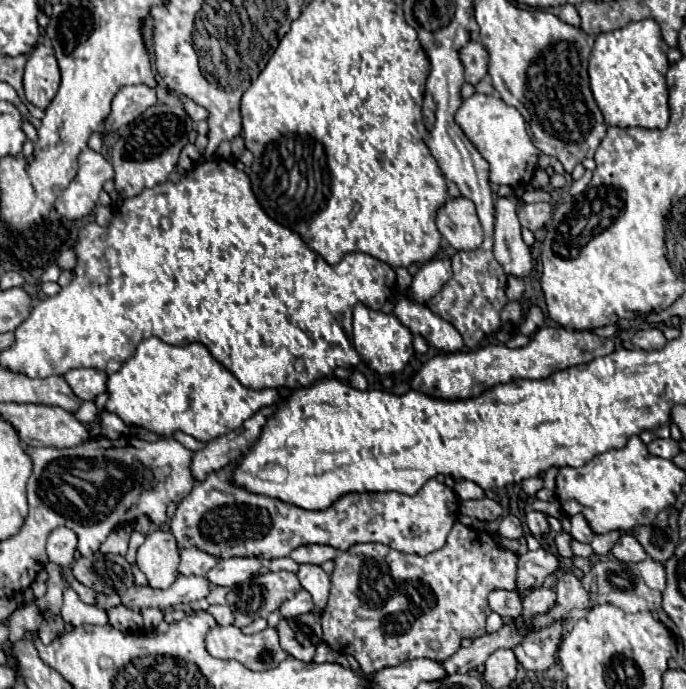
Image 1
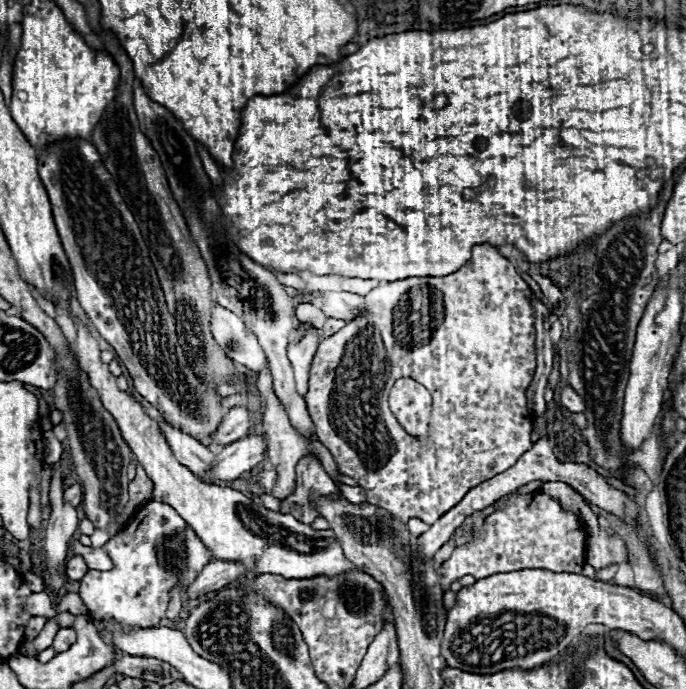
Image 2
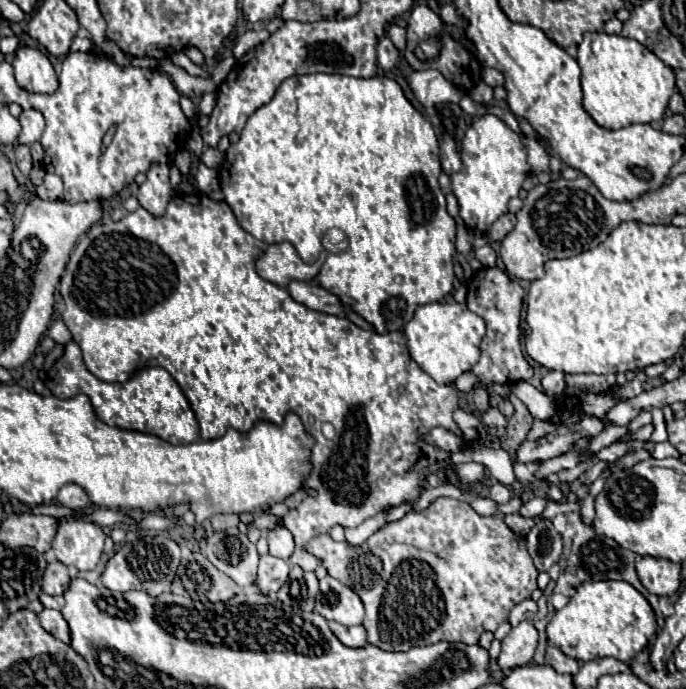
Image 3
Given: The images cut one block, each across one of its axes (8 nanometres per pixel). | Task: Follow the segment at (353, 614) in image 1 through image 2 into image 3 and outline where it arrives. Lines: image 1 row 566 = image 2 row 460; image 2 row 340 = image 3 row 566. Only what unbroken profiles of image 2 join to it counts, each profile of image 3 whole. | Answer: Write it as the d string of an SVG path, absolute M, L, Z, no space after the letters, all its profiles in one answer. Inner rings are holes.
M436 498L428 508L420 510L420 512L416 512L416 510L406 512L404 518L400 518L400 520L396 520L396 522L388 522L384 528L380 528L378 532L374 532L374 534L372 534L364 544L360 544L360 546L352 546L352 544L346 542L346 540L344 540L344 542L336 542L336 540L332 540L330 534L320 534L320 536L312 538L312 540L304 546L304 550L310 552L310 554L314 554L314 556L320 560L320 564L328 570L328 574L330 574L332 578L340 580L342 584L346 584L348 588L352 588L352 590L360 596L360 600L362 600L362 604L364 604L364 610L366 610L366 614L364 614L364 628L366 628L366 632L368 632L368 644L378 646L378 648L382 648L382 650L390 650L390 652L394 652L394 650L404 652L404 650L410 650L410 648L416 648L416 646L436 644L436 642L440 642L440 640L446 640L446 642L464 642L464 644L478 644L478 638L480 638L482 632L486 632L486 630L488 630L488 632L494 632L494 630L498 628L498 624L502 624L502 622L508 620L510 610L512 610L518 602L530 598L530 594L538 588L538 584L536 584L538 570L536 570L536 566L534 566L534 562L532 562L528 550L526 550L526 540L524 540L524 536L514 534L514 532L506 526L506 522L504 522L500 516L480 516L470 504L458 502L458 500L454 500L454 498Z

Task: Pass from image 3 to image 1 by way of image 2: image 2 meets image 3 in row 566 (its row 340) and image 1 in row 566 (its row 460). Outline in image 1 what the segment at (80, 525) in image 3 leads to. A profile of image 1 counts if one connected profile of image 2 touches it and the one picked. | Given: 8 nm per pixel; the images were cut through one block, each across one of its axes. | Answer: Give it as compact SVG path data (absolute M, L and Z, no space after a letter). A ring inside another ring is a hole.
M154 530L148 534L136 554L136 566L154 588L166 588L178 578L178 562L180 550L174 534L168 530Z

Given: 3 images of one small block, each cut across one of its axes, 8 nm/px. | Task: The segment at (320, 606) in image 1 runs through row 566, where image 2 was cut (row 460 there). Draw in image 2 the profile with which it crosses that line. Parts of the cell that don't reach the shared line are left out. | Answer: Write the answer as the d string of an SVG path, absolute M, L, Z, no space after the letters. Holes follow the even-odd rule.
M308 454L296 464L296 476L298 476L298 494L290 496L290 502L296 502L302 506L302 522L312 524L314 518L318 518L318 512L312 506L314 496L328 496L338 492L334 480L326 474L322 462L318 456Z

